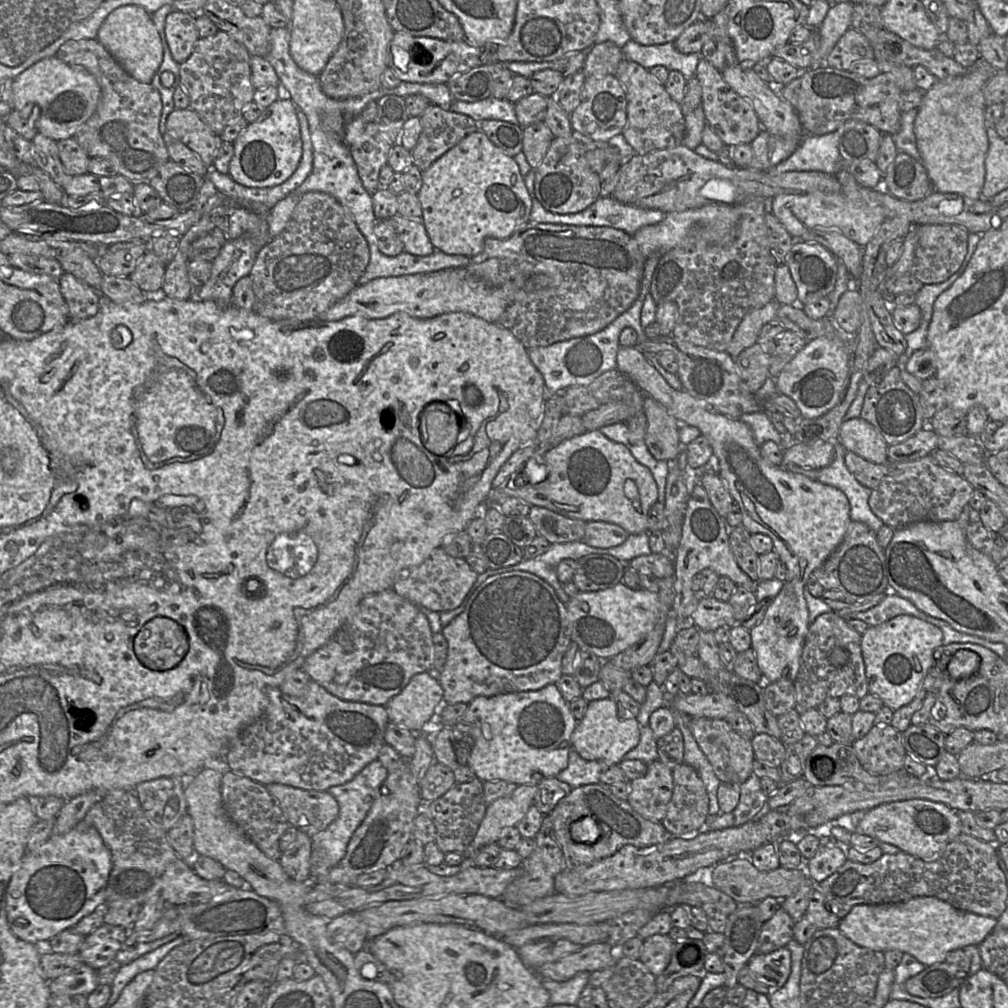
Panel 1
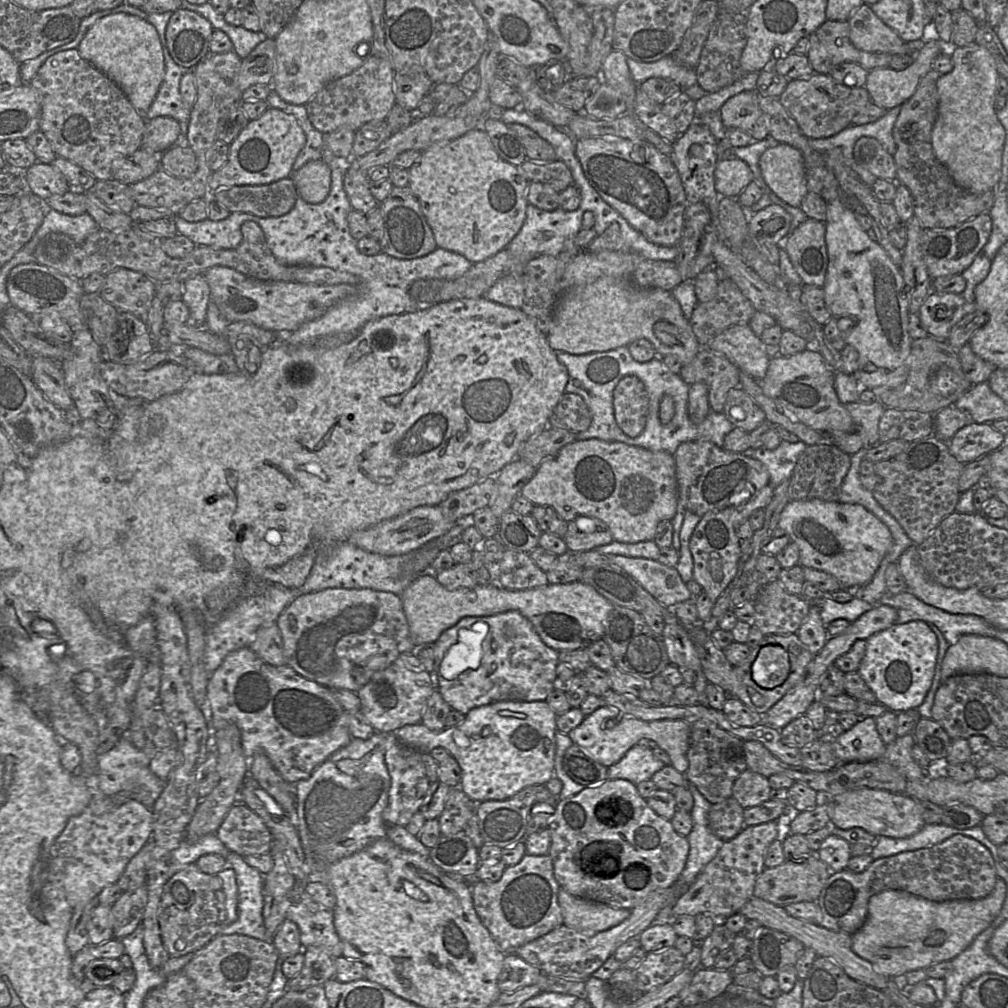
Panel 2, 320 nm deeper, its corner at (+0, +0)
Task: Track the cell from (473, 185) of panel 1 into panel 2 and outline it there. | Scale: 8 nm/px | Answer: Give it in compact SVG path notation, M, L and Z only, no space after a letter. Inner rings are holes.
M474 129L454 140L431 145L430 147L421 152L419 159L408 170L408 187L420 203L421 210L434 234L437 247L458 253L465 257L472 264L481 262L493 256L500 250L507 248L508 244L519 232L525 221L526 207L528 205L528 201L526 198L526 190L529 181L522 175L520 167L516 167L500 158L500 156L497 154L493 147L489 135L485 130L483 131Z

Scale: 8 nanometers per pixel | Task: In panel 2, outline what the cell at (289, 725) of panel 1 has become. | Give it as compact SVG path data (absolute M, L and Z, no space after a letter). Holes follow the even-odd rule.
M249 647L228 654L210 674L207 699L212 733L229 723L236 724L241 732L244 755L251 759L256 753L263 752L278 774L289 784L309 778L322 762L352 739L347 727L347 712L334 697L332 690L302 677L287 664L272 666L266 663Z

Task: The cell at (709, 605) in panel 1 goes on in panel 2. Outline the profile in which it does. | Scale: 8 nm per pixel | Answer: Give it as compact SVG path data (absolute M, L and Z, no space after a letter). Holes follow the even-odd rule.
M607 556L665 607L694 598L675 567L647 558Z

